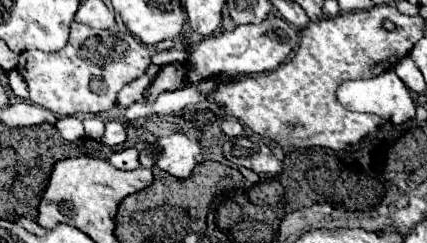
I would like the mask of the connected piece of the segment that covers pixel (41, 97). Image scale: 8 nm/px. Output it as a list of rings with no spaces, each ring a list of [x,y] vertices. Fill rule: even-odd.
[[[72,22],[70,40],[62,50],[52,54],[38,50],[22,52],[16,70],[24,76],[34,104],[48,108],[56,116],[86,116],[112,110],[122,86],[142,76],[150,64],[146,44],[138,42],[132,34],[96,30]]]

